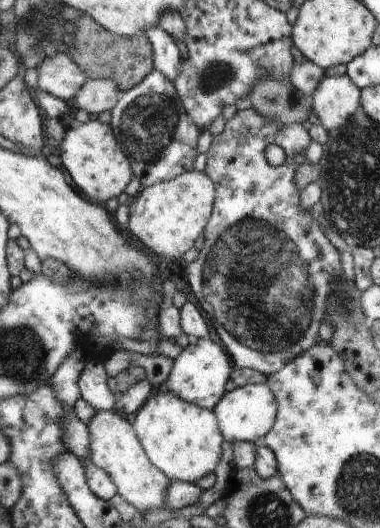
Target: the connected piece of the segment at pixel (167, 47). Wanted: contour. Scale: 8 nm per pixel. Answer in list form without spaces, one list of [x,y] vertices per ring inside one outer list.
[[[157,24],[147,27],[145,35],[151,41],[153,51],[154,69],[157,69],[167,81],[175,81],[181,65],[183,65],[181,51],[177,47],[172,35],[166,33]]]

